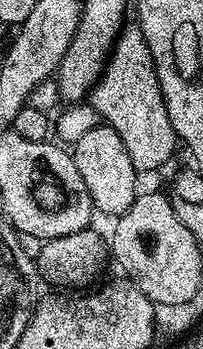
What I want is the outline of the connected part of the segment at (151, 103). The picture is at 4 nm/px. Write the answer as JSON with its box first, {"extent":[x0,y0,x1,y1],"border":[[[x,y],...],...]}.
{"extent":[91,25,179,173],"border":[[[136,25],[126,26],[117,38],[109,64],[91,92],[91,104],[100,118],[123,137],[123,145],[127,145],[127,153],[131,153],[131,161],[138,173],[159,170],[179,147],[171,117],[167,117],[167,105],[163,101],[151,49]]]}

